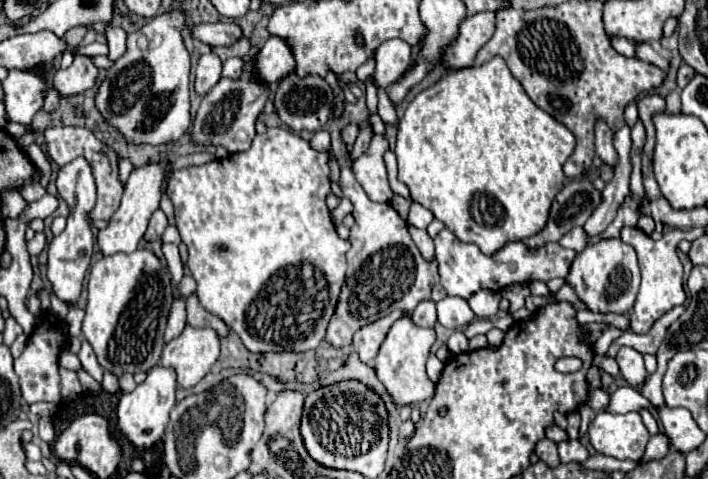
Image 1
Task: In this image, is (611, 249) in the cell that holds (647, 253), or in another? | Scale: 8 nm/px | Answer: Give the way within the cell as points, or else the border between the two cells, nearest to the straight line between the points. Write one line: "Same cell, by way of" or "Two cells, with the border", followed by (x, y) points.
Two cells, with the border (619, 237), (623, 242), (626, 242), (635, 249), (640, 268), (641, 281), (639, 291), (629, 313)

